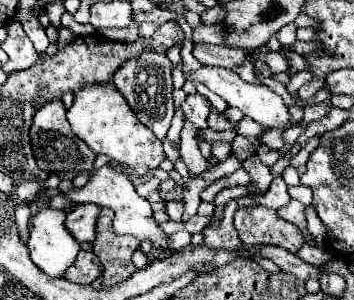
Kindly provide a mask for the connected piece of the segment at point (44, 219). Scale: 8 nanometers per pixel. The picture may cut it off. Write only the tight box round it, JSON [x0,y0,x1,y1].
[28,188,80,276]

